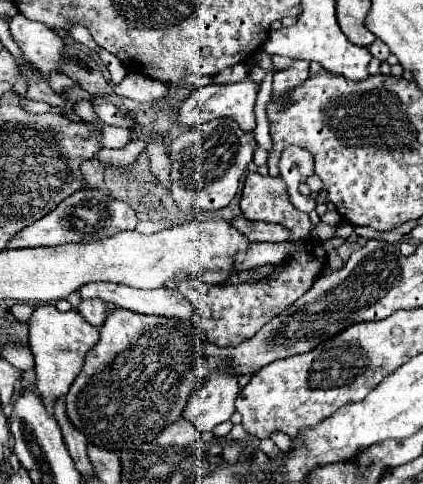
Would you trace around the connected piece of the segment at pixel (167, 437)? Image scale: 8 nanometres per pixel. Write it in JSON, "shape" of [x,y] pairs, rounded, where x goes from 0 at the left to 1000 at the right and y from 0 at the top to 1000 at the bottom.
{"shape":[[[421,866],[411,870],[402,882],[392,882],[392,890],[383,890],[369,907],[374,919],[421,919],[421,924],[435,924],[435,919],[449,919],[468,907],[468,890],[463,882],[444,870],[444,866]]]}

